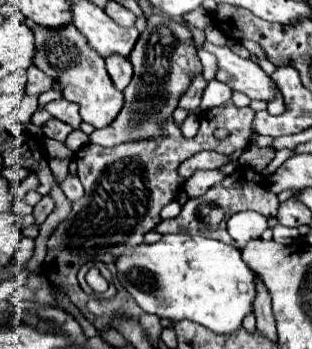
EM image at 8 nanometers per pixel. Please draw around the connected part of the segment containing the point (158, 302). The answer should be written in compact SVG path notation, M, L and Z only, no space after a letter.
M162 235L160 241L146 245L140 243L136 249L124 253L116 259L118 281L122 287L136 299L136 303L152 315L168 317L174 321L190 319L214 333L234 333L242 327L244 315L252 313L252 301L256 295L254 273L242 261L240 251L234 245L226 245L208 237L192 237L192 235Z

